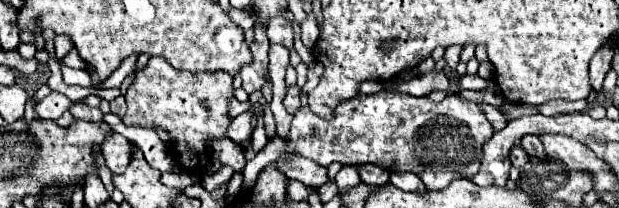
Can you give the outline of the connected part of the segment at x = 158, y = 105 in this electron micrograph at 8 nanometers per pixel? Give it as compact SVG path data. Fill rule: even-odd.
M150 57L148 65L142 71L136 71L136 77L124 97L128 103L124 123L140 127L158 125L166 129L174 137L171 151L178 165L190 173L200 173L210 161L206 155L206 137L224 135L230 125L228 101L234 97L234 89L230 75L178 71L166 59ZM202 101L210 107L204 109L200 105Z

